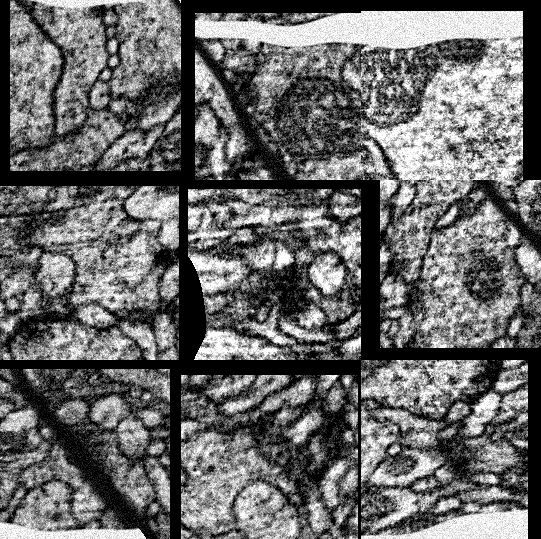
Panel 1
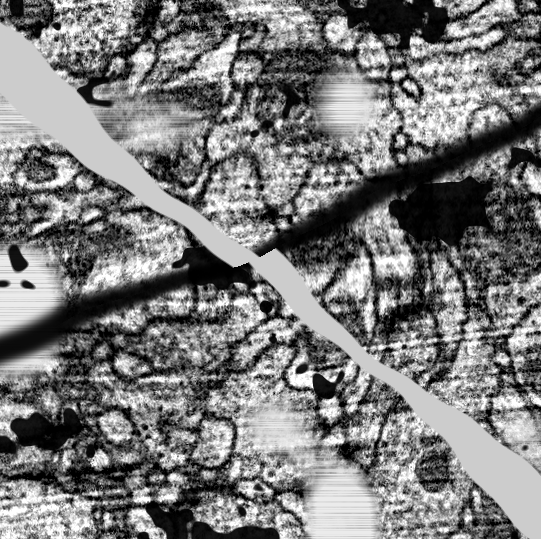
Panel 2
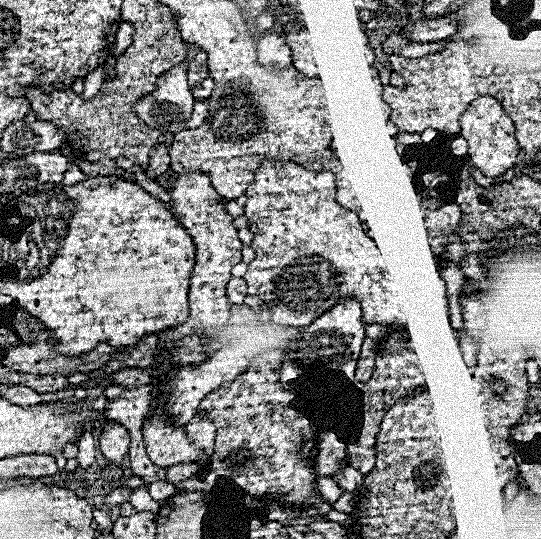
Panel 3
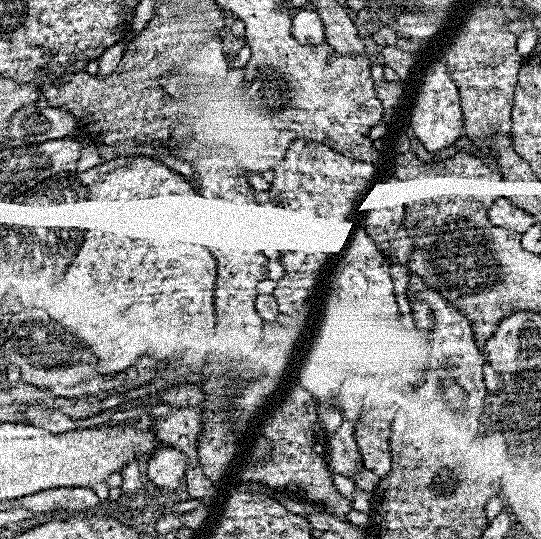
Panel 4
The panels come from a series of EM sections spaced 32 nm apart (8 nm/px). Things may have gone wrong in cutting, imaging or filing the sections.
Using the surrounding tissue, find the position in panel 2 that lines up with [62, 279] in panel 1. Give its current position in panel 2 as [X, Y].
[223, 452]

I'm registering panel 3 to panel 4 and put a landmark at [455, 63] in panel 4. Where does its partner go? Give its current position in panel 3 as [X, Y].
[511, 99]

